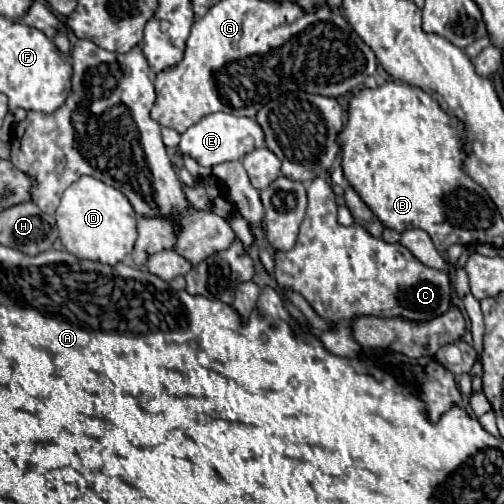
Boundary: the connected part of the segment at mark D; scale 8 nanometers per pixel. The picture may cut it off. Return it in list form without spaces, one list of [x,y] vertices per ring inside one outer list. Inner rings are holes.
[[[81,177],[63,193],[55,217],[61,243],[79,259],[117,265],[133,251],[137,241],[137,213],[129,199],[119,189],[93,177]]]

